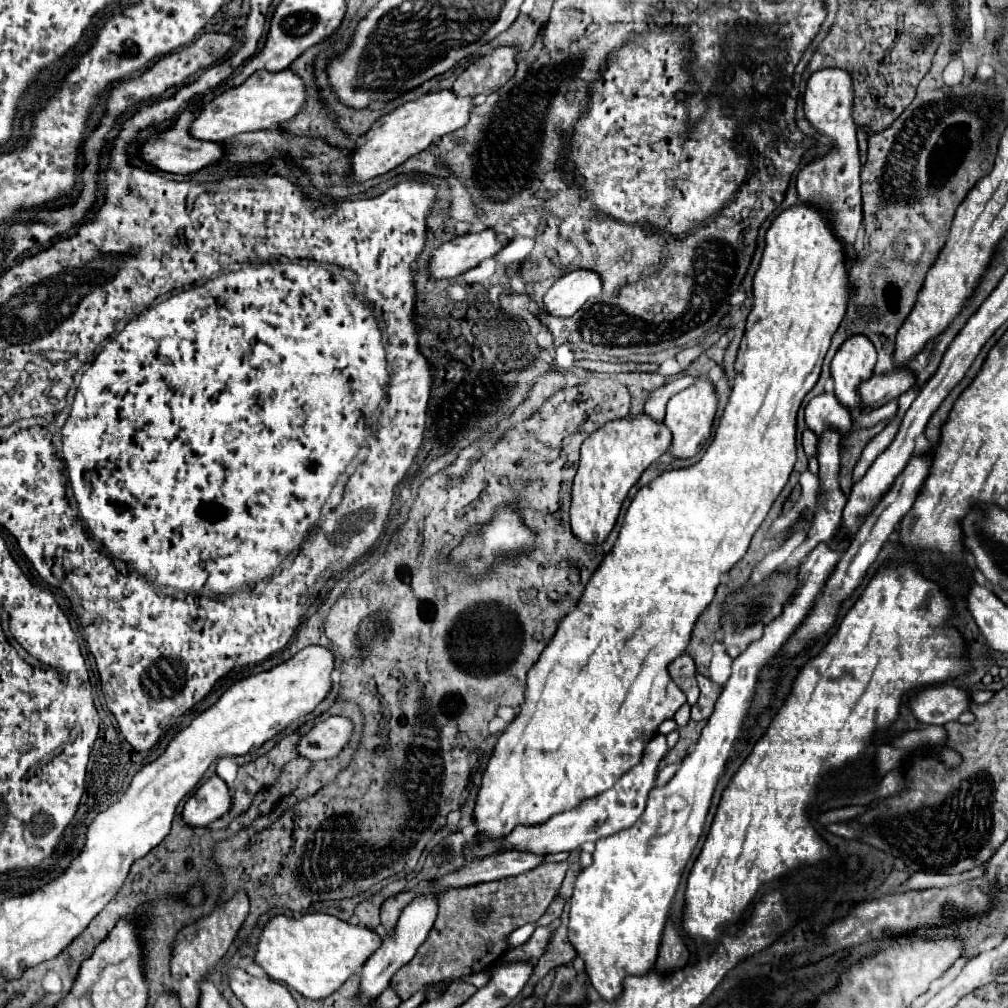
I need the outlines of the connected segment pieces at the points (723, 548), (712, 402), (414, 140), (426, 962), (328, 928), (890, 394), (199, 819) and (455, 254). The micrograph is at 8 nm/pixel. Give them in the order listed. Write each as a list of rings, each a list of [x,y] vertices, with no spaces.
[[[797,203],[791,205],[789,209],[781,211],[773,221],[771,227],[765,233],[765,249],[763,249],[763,257],[759,263],[759,269],[753,277],[753,309],[747,317],[747,327],[745,327],[745,335],[737,353],[737,361],[735,361],[735,383],[733,383],[733,391],[729,397],[729,403],[725,407],[725,413],[719,421],[719,427],[713,435],[711,445],[707,447],[705,455],[701,457],[701,461],[689,465],[689,467],[681,467],[681,469],[673,469],[673,471],[663,471],[659,473],[651,483],[647,483],[645,487],[641,487],[635,497],[631,499],[631,505],[625,513],[625,521],[623,527],[619,531],[617,543],[613,545],[611,553],[605,555],[605,559],[601,561],[601,565],[597,567],[595,575],[591,577],[591,581],[585,587],[585,595],[581,595],[579,605],[575,607],[575,611],[571,611],[561,623],[559,629],[555,633],[555,637],[551,639],[551,643],[547,645],[547,649],[543,651],[543,655],[539,657],[539,661],[535,663],[535,667],[531,667],[529,675],[527,675],[527,689],[525,689],[525,701],[517,713],[517,717],[509,723],[509,727],[505,729],[505,733],[499,737],[495,751],[487,763],[487,769],[483,773],[483,783],[477,795],[477,803],[475,803],[475,821],[477,821],[477,831],[483,835],[491,835],[491,837],[499,837],[499,835],[507,835],[515,825],[523,823],[523,825],[537,825],[547,821],[549,817],[569,811],[573,807],[577,807],[581,803],[581,799],[599,795],[603,791],[609,791],[617,779],[629,771],[633,765],[637,765],[643,757],[643,751],[647,747],[647,743],[657,735],[657,727],[665,721],[671,719],[675,715],[675,711],[685,703],[685,695],[683,691],[673,683],[673,679],[667,673],[667,665],[677,659],[679,655],[683,655],[683,651],[689,645],[691,639],[691,631],[695,621],[699,619],[699,615],[705,611],[705,607],[713,601],[715,591],[721,583],[721,577],[725,573],[729,573],[729,569],[747,553],[749,541],[755,535],[755,531],[759,529],[759,525],[763,523],[763,519],[767,517],[771,505],[775,503],[777,495],[781,493],[781,489],[785,487],[785,483],[789,481],[789,475],[793,471],[795,465],[795,423],[797,423],[797,411],[801,407],[801,401],[805,399],[805,395],[815,387],[819,373],[821,373],[821,363],[823,357],[831,345],[831,337],[835,335],[839,323],[843,321],[845,313],[847,313],[847,305],[851,295],[855,293],[855,285],[851,283],[851,263],[845,251],[843,241],[835,235],[833,227],[831,227],[831,219],[825,215],[823,209],[811,205],[811,203]]]
[[[699,377],[685,391],[673,395],[669,399],[669,403],[667,403],[667,415],[665,415],[665,421],[663,421],[673,433],[671,453],[675,457],[681,457],[681,459],[689,459],[689,457],[697,455],[701,451],[701,445],[711,435],[715,413],[717,413],[717,389],[715,389],[715,385],[711,381],[707,381],[703,377]]]
[[[437,89],[431,93],[425,93],[409,103],[399,105],[391,113],[383,115],[369,131],[367,141],[353,151],[353,177],[355,181],[367,181],[371,177],[383,175],[397,165],[405,163],[409,157],[417,155],[419,151],[427,149],[433,141],[439,137],[457,131],[463,127],[463,123],[469,121],[471,111],[475,103],[473,97],[459,97],[453,89]]]
[[[567,861],[545,863],[515,877],[439,891],[439,913],[435,925],[423,945],[417,949],[417,955],[393,975],[391,989],[395,989],[401,1001],[405,1001],[413,993],[421,991],[427,983],[485,971],[503,951],[507,951],[505,937],[511,931],[527,923],[535,923],[545,913],[553,897],[559,893],[565,871]]]
[[[309,913],[301,919],[279,915],[265,925],[255,959],[273,981],[285,981],[307,999],[325,999],[355,975],[381,943],[381,935],[375,931],[351,925],[327,913]]]
[[[899,369],[887,375],[873,375],[871,379],[863,381],[857,389],[861,395],[861,403],[863,403],[861,411],[871,411],[897,399],[913,383],[915,383],[915,375],[909,369]]]
[[[209,777],[185,803],[183,821],[187,827],[209,827],[231,807],[231,795],[223,779]]]
[[[485,229],[481,233],[467,233],[443,243],[433,251],[429,269],[435,279],[453,279],[461,273],[477,267],[481,261],[497,255],[509,243],[505,233]]]

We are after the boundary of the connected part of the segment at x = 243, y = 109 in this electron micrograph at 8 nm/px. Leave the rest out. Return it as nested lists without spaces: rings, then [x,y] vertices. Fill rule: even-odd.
[[[291,69],[279,73],[257,71],[243,85],[233,87],[223,95],[215,97],[193,121],[191,133],[193,137],[205,141],[227,141],[239,133],[277,127],[295,117],[305,107],[305,103],[307,103],[307,87],[297,73],[293,73]]]

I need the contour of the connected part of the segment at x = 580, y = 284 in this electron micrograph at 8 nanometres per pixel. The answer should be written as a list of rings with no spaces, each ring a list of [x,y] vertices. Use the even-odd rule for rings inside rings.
[[[577,269],[559,277],[553,287],[545,293],[543,305],[551,315],[571,317],[577,313],[589,297],[603,291],[603,279],[597,271]]]

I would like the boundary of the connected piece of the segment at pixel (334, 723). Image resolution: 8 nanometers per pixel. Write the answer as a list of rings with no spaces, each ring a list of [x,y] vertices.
[[[327,717],[299,741],[299,753],[311,761],[333,759],[345,749],[351,735],[353,721],[349,717]]]

